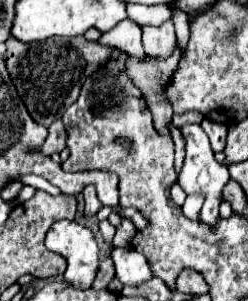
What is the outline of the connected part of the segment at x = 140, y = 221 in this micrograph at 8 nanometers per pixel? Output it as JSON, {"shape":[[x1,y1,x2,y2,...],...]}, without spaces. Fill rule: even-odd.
{"shape":[[119,206,119,210,117,210,117,212,125,214,125,216,127,216,127,218,133,222,137,230,141,231,148,225,145,216,143,216,143,214,141,214,137,208,121,208,121,206]]}

